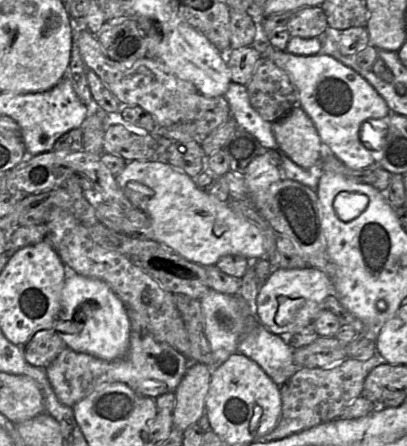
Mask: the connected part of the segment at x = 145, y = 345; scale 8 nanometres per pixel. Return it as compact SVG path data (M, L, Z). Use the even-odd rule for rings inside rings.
M131 332L129 349L120 358L105 361L66 348L45 368L45 371L58 400L73 407L96 388L113 382L125 383L136 392L152 398L166 392L174 393L189 366L190 361L186 356L170 344L157 341L151 333L145 337L133 337Z

